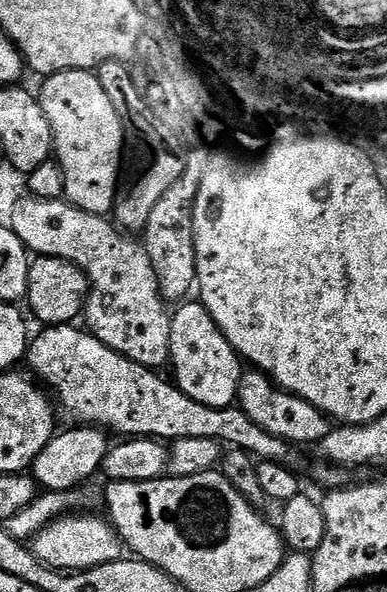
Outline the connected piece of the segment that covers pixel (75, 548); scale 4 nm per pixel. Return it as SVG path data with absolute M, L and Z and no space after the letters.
M71 513L60 516L39 532L33 541L33 550L44 564L65 573L87 571L97 565L111 563L122 558L125 545L108 520L91 515L93 513Z

